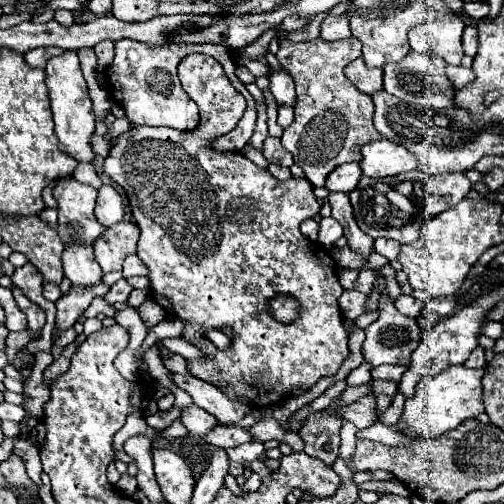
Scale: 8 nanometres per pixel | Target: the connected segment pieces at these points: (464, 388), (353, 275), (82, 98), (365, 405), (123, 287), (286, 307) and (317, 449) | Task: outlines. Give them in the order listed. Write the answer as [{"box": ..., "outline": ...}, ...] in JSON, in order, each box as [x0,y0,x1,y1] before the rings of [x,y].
[{"box":[392,366,484,438],"outline":[[[452,366],[438,376],[422,378],[416,384],[414,398],[406,398],[404,412],[400,420],[392,426],[396,432],[406,436],[430,436],[438,438],[448,430],[454,430],[458,424],[476,418],[484,412],[484,388],[482,388],[482,374],[484,368],[470,370],[466,366]]]},{"box":[338,268,359,290],"outline":[[[343,268],[338,273],[339,282],[344,290],[354,290],[359,270]]]},{"box":[46,50,96,162],"outline":[[[64,50],[60,56],[52,56],[46,64],[46,86],[52,100],[52,112],[54,112],[54,124],[56,124],[56,136],[60,140],[60,150],[74,156],[78,162],[90,162],[94,158],[94,152],[90,148],[90,136],[94,132],[96,118],[90,114],[90,98],[88,98],[88,86],[80,72],[78,54],[74,50]]]},{"box":[340,396,376,428],"outline":[[[364,396],[348,406],[342,406],[340,408],[340,414],[346,416],[350,422],[354,422],[354,426],[358,428],[368,428],[374,424],[374,408],[376,408],[376,402],[372,396]]]},{"box":[106,278,132,304],"outline":[[[120,278],[120,280],[110,288],[110,292],[106,294],[106,302],[108,302],[108,304],[124,302],[124,300],[130,296],[130,292],[132,292],[132,286],[128,284],[128,280],[126,280],[126,278]]]},{"box":[268,294,300,324],"outline":[[[278,294],[268,304],[268,310],[274,316],[274,320],[286,324],[286,322],[292,322],[292,320],[296,320],[300,316],[300,302],[296,302],[292,296]]]},{"box":[298,410,340,466],"outline":[[[330,410],[328,414],[312,412],[298,432],[300,438],[304,440],[304,452],[332,466],[340,448],[338,422],[340,416],[336,414],[336,410]]]}]

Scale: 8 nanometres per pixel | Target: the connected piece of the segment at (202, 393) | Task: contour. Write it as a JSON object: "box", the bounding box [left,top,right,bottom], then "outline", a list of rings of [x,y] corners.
{"box":[172,374,254,426],"outline":[[[172,374],[172,378],[174,378],[176,386],[180,386],[182,390],[186,390],[192,396],[196,406],[214,414],[218,418],[218,422],[224,426],[240,422],[244,416],[248,416],[254,410],[248,402],[230,400],[222,390],[218,390],[218,386],[212,386],[194,376]]]}

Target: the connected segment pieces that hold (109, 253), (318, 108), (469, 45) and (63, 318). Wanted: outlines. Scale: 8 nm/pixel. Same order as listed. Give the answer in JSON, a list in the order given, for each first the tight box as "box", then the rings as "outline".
[{"box":[94,222,140,272],"outline":[[[118,222],[110,226],[94,242],[94,258],[102,272],[120,272],[126,256],[136,254],[136,242],[140,238],[140,228],[134,222]]]},{"box":[276,38,380,186],"outline":[[[358,38],[346,40],[310,40],[294,44],[290,40],[280,40],[280,50],[276,54],[278,62],[292,74],[296,84],[294,102],[294,122],[284,128],[282,144],[294,156],[294,162],[304,170],[306,180],[312,186],[324,186],[326,176],[344,162],[358,162],[360,148],[368,142],[380,140],[372,124],[374,104],[372,98],[360,92],[344,74],[344,68],[360,56],[362,42]]]},{"box":[462,26,478,56],"outline":[[[466,26],[464,36],[462,36],[462,44],[464,44],[464,52],[468,56],[476,56],[478,54],[478,28],[476,26]]]},{"box":[54,282,108,334],"outline":[[[100,282],[98,286],[92,286],[90,290],[82,290],[82,288],[70,288],[70,292],[66,296],[62,296],[56,302],[56,328],[54,334],[60,334],[68,328],[72,328],[72,324],[78,320],[78,316],[90,306],[90,302],[96,296],[104,296],[108,292],[108,286],[104,282]]]}]

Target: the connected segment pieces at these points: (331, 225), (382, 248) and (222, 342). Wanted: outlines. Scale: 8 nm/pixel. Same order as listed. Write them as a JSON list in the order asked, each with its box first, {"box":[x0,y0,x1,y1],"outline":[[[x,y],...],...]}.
[{"box":[318,216,342,246],"outline":[[[332,216],[320,220],[318,242],[320,242],[322,246],[332,246],[340,236],[342,236],[342,226],[340,226]]]},{"box":[374,238,402,260],"outline":[[[376,238],[376,240],[374,240],[374,248],[376,248],[376,252],[380,252],[382,256],[386,256],[388,260],[394,260],[402,246],[400,246],[400,242],[396,242],[396,240],[392,240],[392,238]]]},{"box":[207,329,231,350],"outline":[[[211,329],[207,332],[207,337],[221,350],[225,350],[231,345],[230,339],[218,330]]]}]

